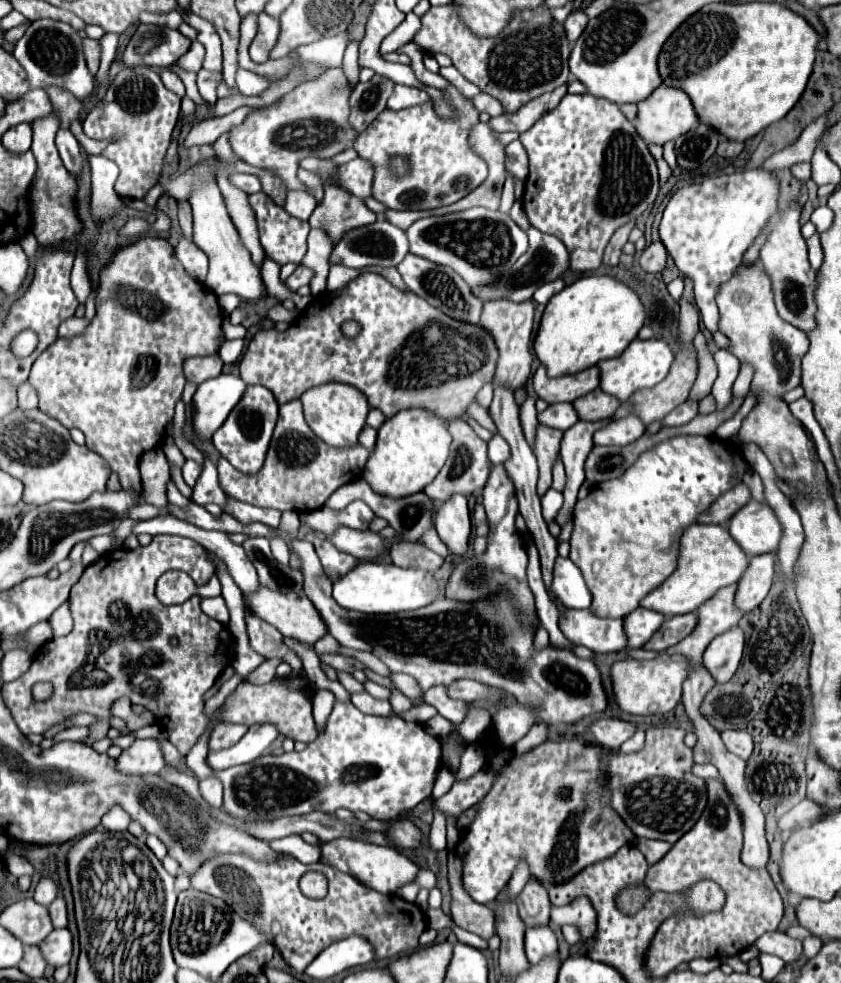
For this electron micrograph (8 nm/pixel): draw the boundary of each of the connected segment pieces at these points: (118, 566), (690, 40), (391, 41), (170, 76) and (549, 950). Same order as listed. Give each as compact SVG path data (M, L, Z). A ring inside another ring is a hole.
M114 533L92 537L90 547L98 551L102 557L88 565L78 579L78 583L70 591L70 613L74 619L74 627L66 637L56 637L48 643L44 643L36 657L32 667L18 677L16 681L4 683L4 703L10 709L18 729L22 733L44 733L52 725L68 719L70 715L80 713L90 713L98 717L94 725L90 725L90 735L82 739L82 743L92 745L98 739L104 739L108 729L110 729L110 707L114 701L120 697L128 697L132 705L142 705L150 709L158 723L166 727L166 731L172 733L172 745L178 747L182 755L186 755L192 745L198 741L198 737L204 733L206 725L210 723L210 717L202 713L204 703L202 695L210 689L210 675L204 671L200 675L200 665L208 665L208 657L216 653L218 647L224 645L224 665L218 665L218 661L212 659L212 683L218 679L218 675L228 667L234 659L232 653L232 643L226 627L218 623L216 619L210 619L206 613L200 609L200 595L192 595L188 601L180 605L162 605L156 595L154 595L154 585L158 577L170 569L180 569L188 573L196 585L208 583L210 575L214 575L214 567L218 573L218 557L212 551L204 553L204 547L200 547L196 541L186 539L186 537L176 537L176 535L156 535L150 545L146 547L136 547L136 549L114 549L118 545L118 539ZM176 635L180 641L178 645L170 645L170 639ZM36 681L50 681L54 685L54 695L48 701L34 701L30 699L30 687Z
M708 3L668 37L658 57L658 73L664 85L678 87L692 99L700 123L716 127L728 141L746 141L780 121L796 105L814 67L816 43L818 33L778 3Z
M408 13L406 15L406 19L402 21L402 25L400 27L396 27L384 41L382 41L382 45L384 45L384 51L396 51L396 49L400 49L402 45L406 45L408 41L412 41L412 37L416 35L416 31L420 29L420 17L418 15L414 15L414 13Z
M166 69L160 73L160 77L162 77L162 83L166 85L166 89L172 89L178 97L184 97L184 85L178 75L174 75L170 69Z
M526 925L524 951L530 963L538 963L542 957L556 953L558 941L548 925Z

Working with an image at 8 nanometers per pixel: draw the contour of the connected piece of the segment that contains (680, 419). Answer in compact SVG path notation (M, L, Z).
M684 401L664 419L664 425L686 425L688 421L692 421L696 417L696 413L698 413L698 403L696 401Z

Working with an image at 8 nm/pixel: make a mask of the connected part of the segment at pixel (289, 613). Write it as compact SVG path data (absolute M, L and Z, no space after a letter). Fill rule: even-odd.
M260 587L260 591L256 595L244 595L244 599L246 599L246 605L252 607L252 611L256 611L256 615L260 615L264 621L268 621L270 625L274 625L282 635L296 637L296 639L312 645L320 637L324 637L328 633L328 627L326 627L324 619L318 615L318 609L304 595L304 591L280 595L276 591L268 591L266 587Z

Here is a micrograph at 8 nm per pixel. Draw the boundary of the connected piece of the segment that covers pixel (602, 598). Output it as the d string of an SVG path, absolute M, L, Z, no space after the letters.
M672 437L644 451L644 455L640 455L640 459L620 479L594 485L588 497L576 503L570 559L580 567L586 579L592 593L590 611L596 617L626 617L640 605L640 599L648 591L656 589L674 571L684 529L696 523L698 515L704 513L724 491L732 489L730 479L736 469L730 453L730 443L712 437Z

